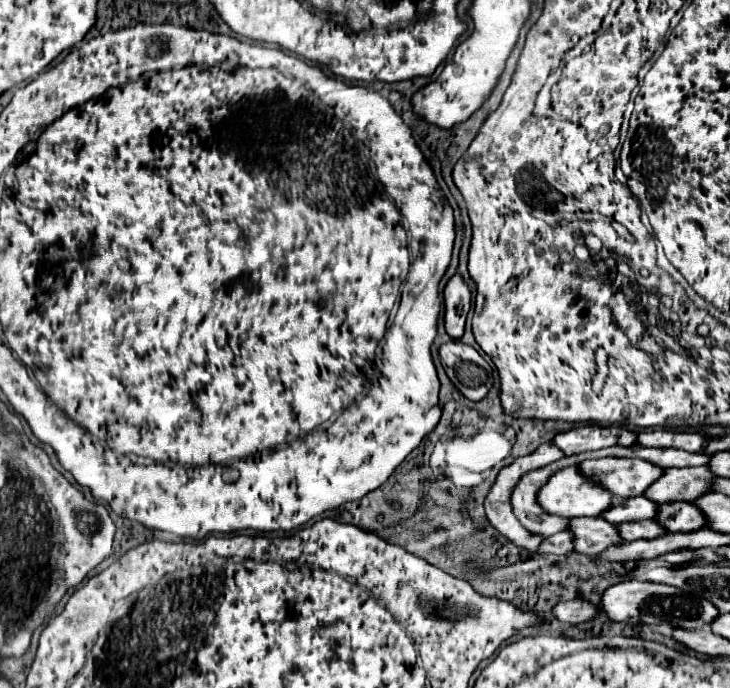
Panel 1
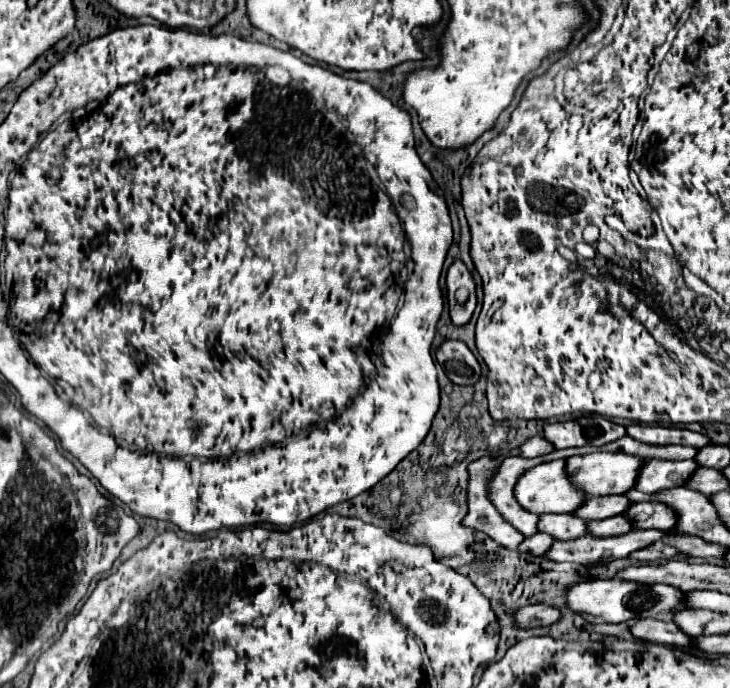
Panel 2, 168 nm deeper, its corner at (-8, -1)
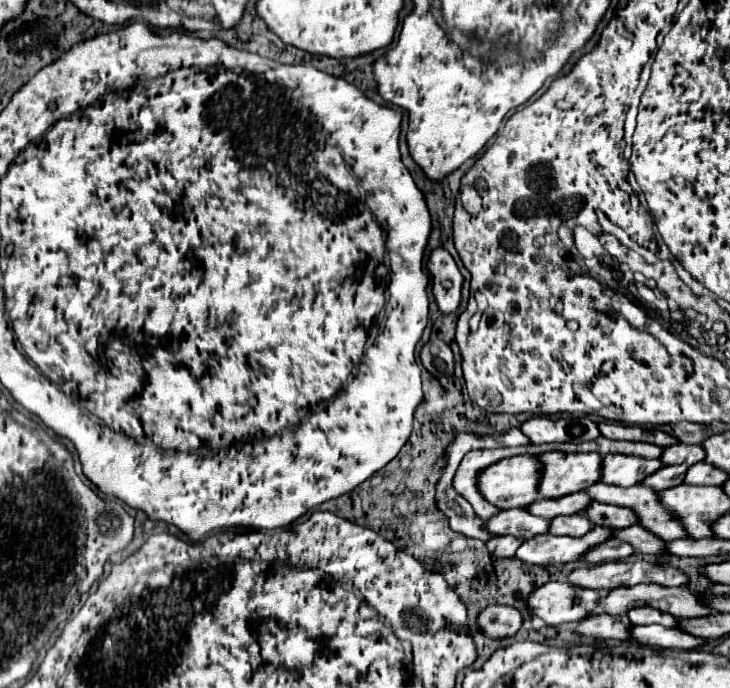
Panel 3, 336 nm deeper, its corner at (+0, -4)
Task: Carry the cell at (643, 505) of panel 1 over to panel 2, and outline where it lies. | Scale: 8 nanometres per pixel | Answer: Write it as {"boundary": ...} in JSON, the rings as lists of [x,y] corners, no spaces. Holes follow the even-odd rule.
{"boundary":[[[604,496],[604,498],[588,498],[584,502],[584,508],[576,512],[582,520],[604,520],[612,516],[624,514],[632,506],[632,500],[626,496]]]}

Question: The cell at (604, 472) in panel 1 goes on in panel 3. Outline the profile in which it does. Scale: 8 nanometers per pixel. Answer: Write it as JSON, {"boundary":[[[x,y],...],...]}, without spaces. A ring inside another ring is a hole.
{"boundary":[[[550,451],[536,459],[542,465],[538,487],[540,499],[556,499],[600,481],[600,455],[596,453]]]}

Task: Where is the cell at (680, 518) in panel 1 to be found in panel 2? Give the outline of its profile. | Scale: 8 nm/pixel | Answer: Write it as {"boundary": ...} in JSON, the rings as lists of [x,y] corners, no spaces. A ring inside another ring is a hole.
{"boundary":[[[638,502],[624,514],[632,520],[636,528],[656,528],[656,530],[672,530],[678,522],[676,512],[664,502]]]}

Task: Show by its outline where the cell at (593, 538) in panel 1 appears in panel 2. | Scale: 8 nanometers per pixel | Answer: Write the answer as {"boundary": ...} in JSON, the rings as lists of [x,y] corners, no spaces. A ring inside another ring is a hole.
{"boundary":[[[556,514],[556,516],[540,516],[540,532],[548,532],[558,540],[576,540],[588,536],[586,520],[574,514]]]}

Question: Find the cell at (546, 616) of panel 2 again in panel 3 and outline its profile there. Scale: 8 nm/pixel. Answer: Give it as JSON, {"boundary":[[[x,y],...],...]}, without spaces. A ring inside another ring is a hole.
{"boundary":[[[490,605],[480,611],[478,615],[478,627],[486,637],[502,639],[512,637],[522,625],[522,615],[514,607],[502,607],[502,605]]]}

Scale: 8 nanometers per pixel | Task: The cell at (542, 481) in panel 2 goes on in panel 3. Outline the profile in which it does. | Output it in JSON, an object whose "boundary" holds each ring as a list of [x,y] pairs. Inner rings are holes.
{"boundary":[[[516,455],[516,457],[508,457],[502,459],[498,463],[492,463],[488,467],[484,467],[478,477],[478,491],[482,493],[482,497],[492,503],[498,509],[514,509],[514,507],[526,507],[528,503],[534,503],[538,499],[536,495],[536,487],[538,487],[538,471],[540,471],[540,463],[536,463],[536,457],[532,455]]]}

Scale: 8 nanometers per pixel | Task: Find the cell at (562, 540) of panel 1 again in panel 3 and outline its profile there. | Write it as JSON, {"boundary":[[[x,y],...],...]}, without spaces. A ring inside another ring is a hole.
{"boundary":[[[494,537],[494,539],[486,541],[486,547],[488,547],[488,551],[494,557],[514,557],[516,547],[520,547],[520,539],[514,539],[514,537]]]}

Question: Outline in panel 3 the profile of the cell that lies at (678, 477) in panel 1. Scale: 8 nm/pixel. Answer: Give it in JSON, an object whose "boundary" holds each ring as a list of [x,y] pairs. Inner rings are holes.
{"boundary":[[[606,455],[602,457],[602,475],[600,481],[608,485],[620,485],[620,487],[632,487],[644,479],[644,475],[650,475],[652,471],[664,467],[660,459],[640,459],[632,455]]]}

